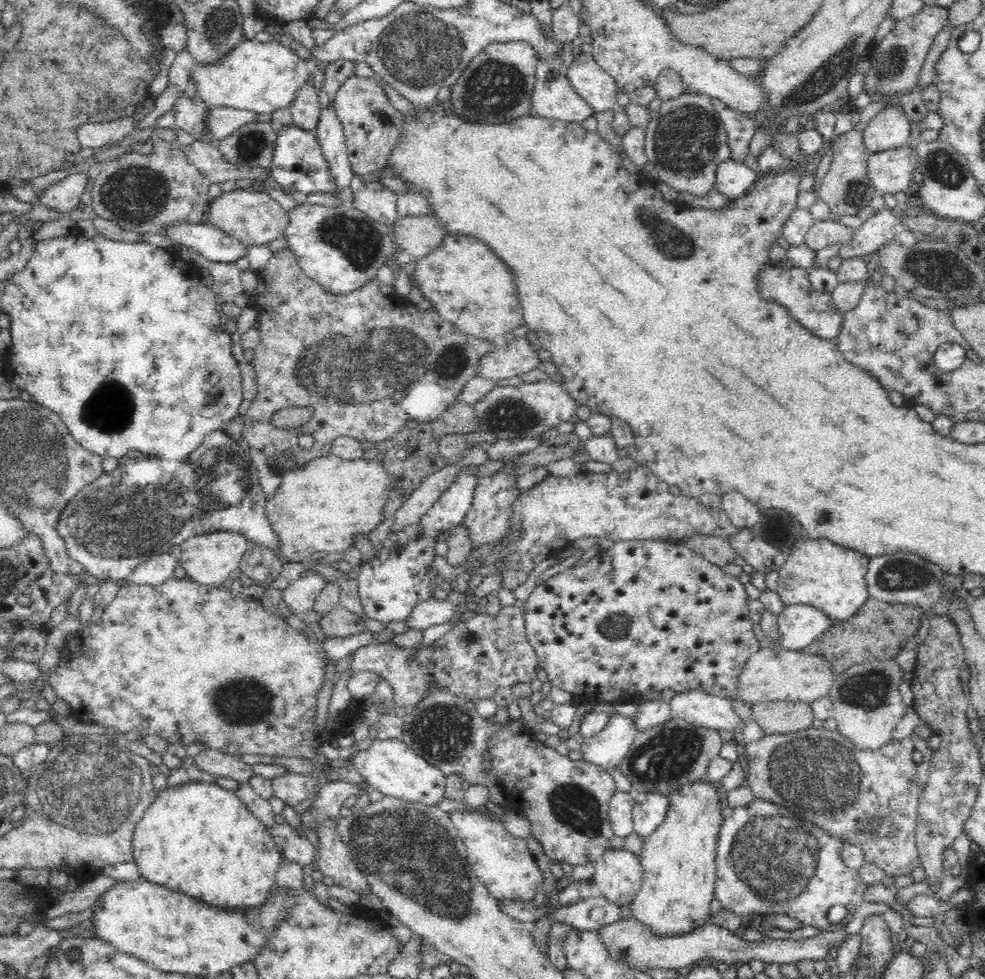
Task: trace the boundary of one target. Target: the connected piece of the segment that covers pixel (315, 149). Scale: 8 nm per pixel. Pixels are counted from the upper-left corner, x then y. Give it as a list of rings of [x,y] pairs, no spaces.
[[[295,125],[286,129],[278,129],[278,131],[280,138],[278,138],[278,144],[276,144],[276,152],[274,152],[274,158],[272,158],[270,169],[271,176],[286,192],[296,191],[308,195],[314,194],[314,192],[326,192],[326,194],[332,194],[332,192],[342,190],[342,188],[338,188],[335,178],[330,172],[330,163],[328,163],[328,160],[324,157],[324,152],[318,143],[316,132],[304,131],[297,128]]]

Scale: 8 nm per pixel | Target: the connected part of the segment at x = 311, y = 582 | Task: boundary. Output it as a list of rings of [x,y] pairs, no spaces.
[[[303,572],[298,580],[291,582],[283,590],[283,600],[290,611],[303,616],[314,609],[315,601],[328,586],[328,580],[316,572]]]

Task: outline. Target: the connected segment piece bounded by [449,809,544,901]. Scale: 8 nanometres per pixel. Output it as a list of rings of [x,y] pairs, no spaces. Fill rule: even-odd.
[[[452,810],[449,817],[464,842],[468,864],[490,894],[497,900],[532,901],[536,892],[541,890],[544,877],[526,840],[509,833],[500,820],[484,817],[476,811]]]

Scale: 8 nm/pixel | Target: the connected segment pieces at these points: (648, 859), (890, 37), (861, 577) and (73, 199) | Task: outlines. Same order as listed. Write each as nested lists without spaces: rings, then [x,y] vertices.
[[[708,780],[696,781],[674,790],[669,796],[669,809],[664,822],[650,836],[643,839],[639,856],[643,866],[643,883],[630,904],[632,916],[648,927],[656,937],[676,937],[691,933],[695,928],[710,922],[710,902],[714,900],[717,866],[718,834],[726,814],[720,809],[718,785]]]
[[[924,8],[913,17],[896,21],[892,29],[877,44],[876,54],[870,56],[871,68],[865,77],[864,90],[872,94],[872,102],[883,102],[885,108],[901,108],[904,94],[918,88],[927,54],[934,39],[949,25],[949,11],[944,8]]]
[[[806,535],[794,544],[779,571],[777,594],[785,606],[810,605],[824,612],[833,622],[851,618],[869,598],[865,575],[870,560],[867,555],[830,542],[827,538],[809,538]]]
[[[72,173],[50,185],[38,194],[39,201],[46,207],[60,213],[71,211],[80,204],[82,194],[88,188],[86,173]]]

